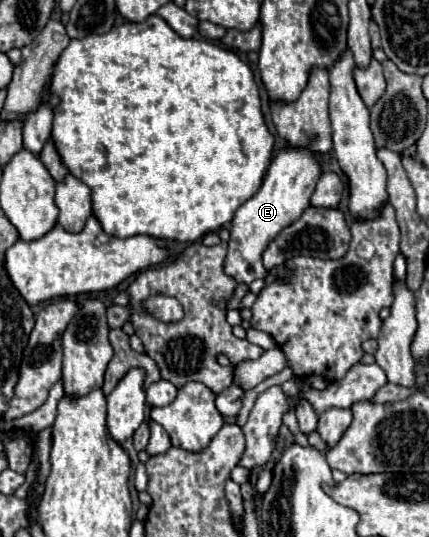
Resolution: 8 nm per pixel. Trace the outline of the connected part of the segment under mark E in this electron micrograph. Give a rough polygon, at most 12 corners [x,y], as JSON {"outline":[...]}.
{"outline":[[283,149],[245,201],[225,273],[265,279],[261,255],[301,217],[321,177],[315,153]]}

